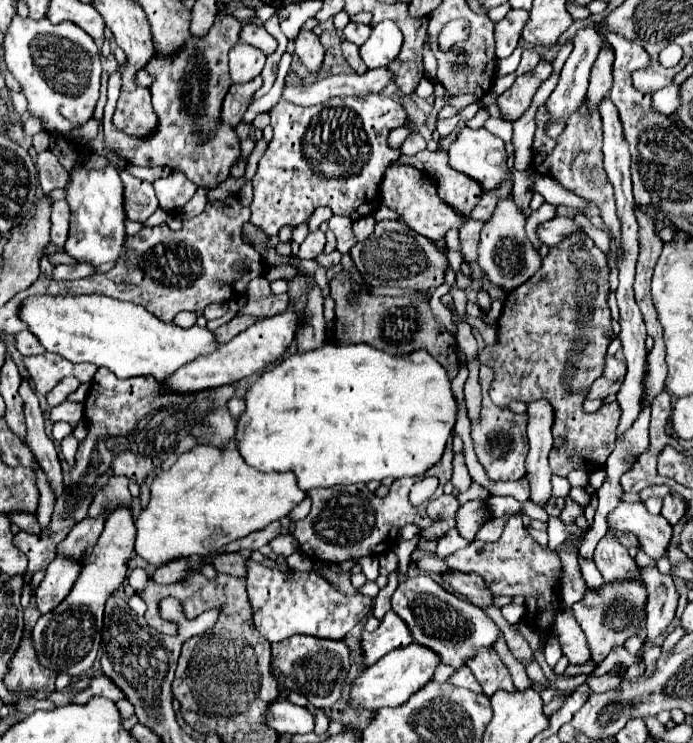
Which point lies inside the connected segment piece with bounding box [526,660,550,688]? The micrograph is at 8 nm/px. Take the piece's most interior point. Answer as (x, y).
(534, 671)

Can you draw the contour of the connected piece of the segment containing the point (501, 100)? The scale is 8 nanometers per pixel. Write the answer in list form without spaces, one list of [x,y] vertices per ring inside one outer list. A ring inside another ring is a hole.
[[[542,60],[534,70],[522,74],[516,78],[516,82],[512,84],[512,88],[508,88],[504,94],[498,96],[498,106],[500,112],[504,114],[504,118],[508,122],[514,122],[516,118],[520,118],[524,114],[524,110],[530,106],[532,96],[536,94],[536,90],[540,88],[540,84],[550,78],[554,72],[552,62]]]

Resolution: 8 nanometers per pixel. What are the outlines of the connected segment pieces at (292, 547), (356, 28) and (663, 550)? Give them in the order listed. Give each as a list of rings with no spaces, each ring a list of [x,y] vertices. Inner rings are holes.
[[[280,534],[274,538],[274,542],[270,542],[270,548],[276,556],[288,558],[290,554],[298,552],[298,540],[292,534]]]
[[[350,22],[350,24],[342,30],[344,38],[350,40],[350,42],[354,42],[354,44],[358,44],[358,46],[362,46],[362,44],[368,40],[370,32],[372,32],[370,26],[366,26],[366,24],[358,24],[358,22]]]
[[[620,502],[610,514],[608,514],[608,526],[614,526],[622,532],[632,532],[642,542],[642,550],[654,558],[660,560],[668,554],[668,544],[672,538],[672,524],[662,516],[652,516],[644,508],[644,504],[628,504]]]

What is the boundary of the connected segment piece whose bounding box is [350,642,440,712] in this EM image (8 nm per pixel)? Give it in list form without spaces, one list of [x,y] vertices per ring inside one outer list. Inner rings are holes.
[[[412,642],[404,648],[396,648],[354,680],[354,686],[350,692],[352,704],[358,708],[374,710],[374,712],[382,706],[400,706],[414,692],[418,692],[422,686],[426,686],[434,678],[438,664],[440,664],[438,654],[426,646],[416,644],[416,642]]]

